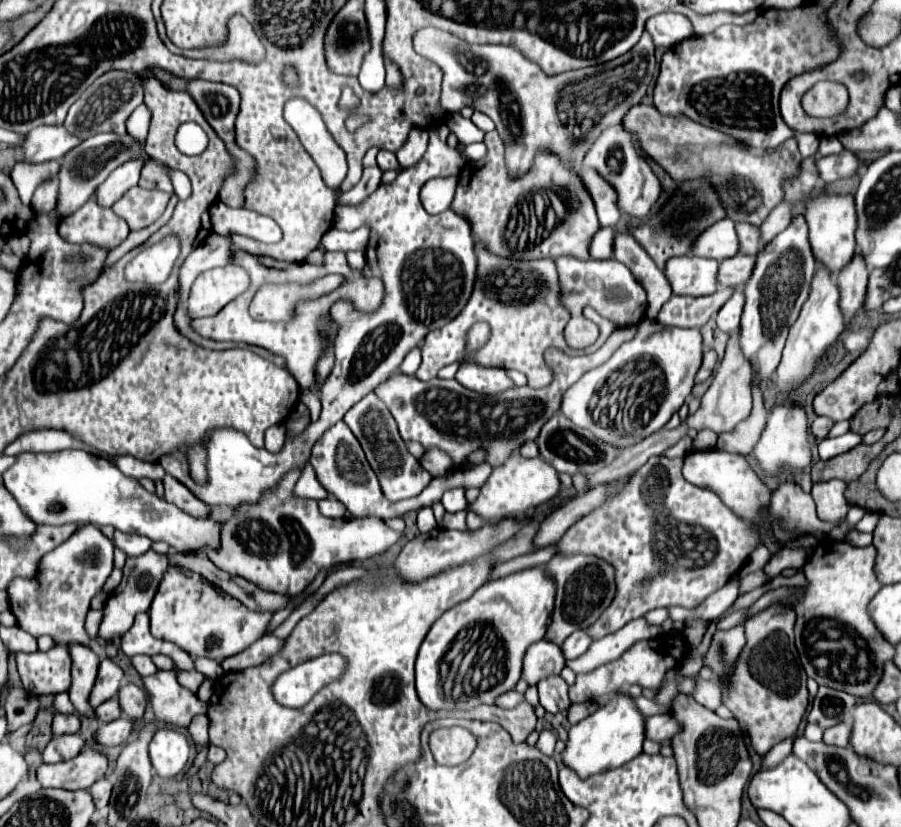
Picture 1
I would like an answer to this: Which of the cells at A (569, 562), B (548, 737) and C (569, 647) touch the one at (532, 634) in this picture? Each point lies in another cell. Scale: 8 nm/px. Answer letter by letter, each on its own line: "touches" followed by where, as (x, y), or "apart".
A: touches (553, 600)
B: apart
C: apart

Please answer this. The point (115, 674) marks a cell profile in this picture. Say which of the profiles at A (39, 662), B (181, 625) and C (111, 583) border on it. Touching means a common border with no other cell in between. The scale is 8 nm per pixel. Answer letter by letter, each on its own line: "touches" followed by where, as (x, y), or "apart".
A: apart
B: apart
C: apart

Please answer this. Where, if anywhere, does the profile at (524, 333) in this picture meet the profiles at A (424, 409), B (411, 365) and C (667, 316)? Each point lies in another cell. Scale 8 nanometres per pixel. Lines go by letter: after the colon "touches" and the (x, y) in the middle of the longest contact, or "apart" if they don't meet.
A: touches (549, 367)
B: touches (421, 360)
C: apart

